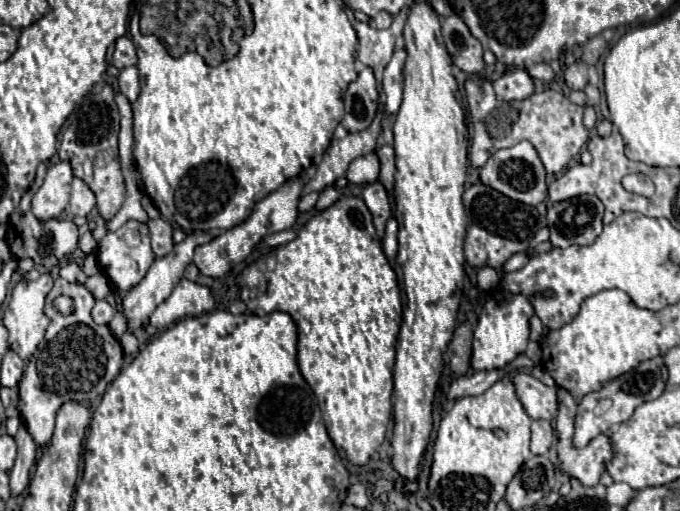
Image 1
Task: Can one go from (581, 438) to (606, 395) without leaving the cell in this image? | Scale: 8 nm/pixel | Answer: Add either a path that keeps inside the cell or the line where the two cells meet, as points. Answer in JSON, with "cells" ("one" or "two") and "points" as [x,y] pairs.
{"cells":"one","points":[[582,413],[590,398]]}

